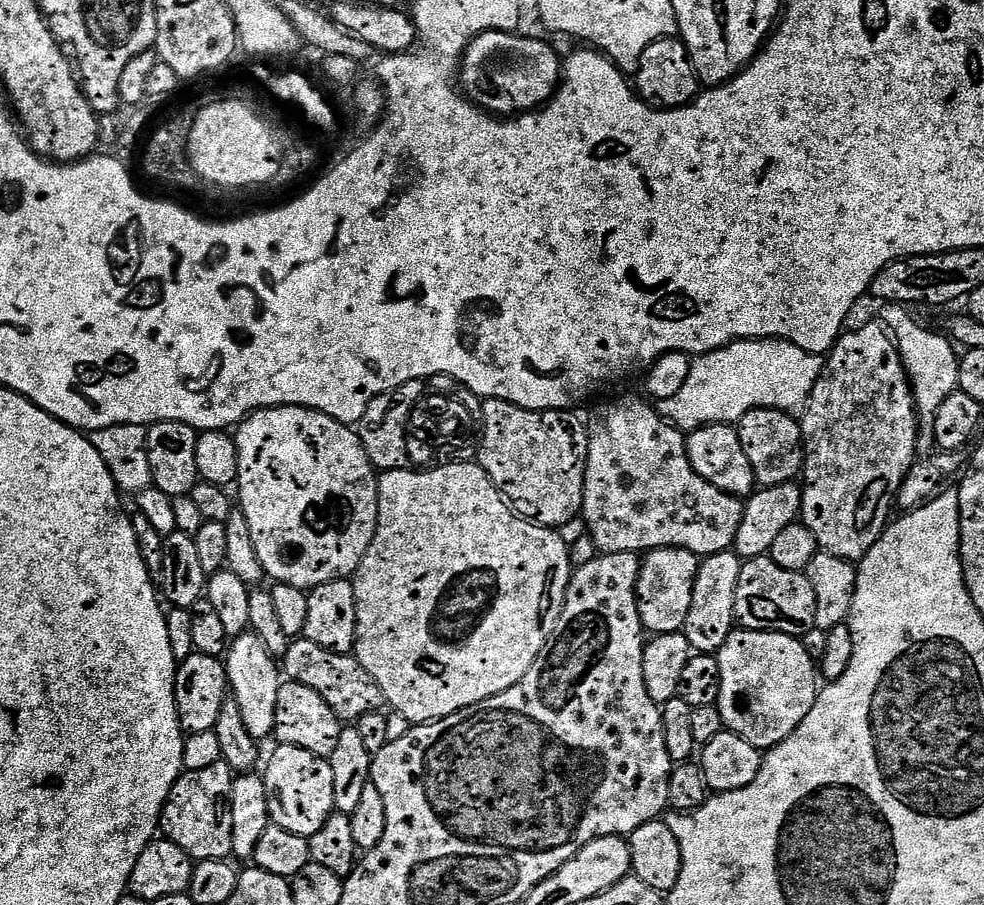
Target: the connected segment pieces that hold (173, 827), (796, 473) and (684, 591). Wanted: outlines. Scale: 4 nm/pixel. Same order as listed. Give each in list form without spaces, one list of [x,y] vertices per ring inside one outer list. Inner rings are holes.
[[[226,761],[214,762],[207,770],[184,772],[174,782],[170,798],[160,815],[163,835],[197,860],[228,860],[232,856],[234,818],[230,810],[230,790],[234,773]]]
[[[755,408],[740,419],[740,423],[735,425],[735,430],[742,442],[742,450],[746,450],[746,458],[754,470],[757,485],[769,488],[779,484],[790,484],[803,473],[804,433],[800,431],[800,425],[795,415],[779,412],[777,408]]]
[[[655,548],[653,552],[643,553],[641,560],[644,561],[639,561],[638,564],[640,573],[636,587],[636,601],[645,633],[661,636],[662,634],[683,632],[686,614],[690,614],[690,602],[694,599],[694,582],[698,578],[701,557],[685,548]]]

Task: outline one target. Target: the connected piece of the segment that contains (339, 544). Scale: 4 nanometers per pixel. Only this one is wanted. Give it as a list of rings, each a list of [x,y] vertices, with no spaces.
[[[287,404],[284,408],[260,408],[240,421],[235,429],[238,446],[238,478],[236,484],[240,488],[238,508],[244,511],[244,520],[248,523],[248,536],[252,539],[252,548],[256,551],[256,560],[269,572],[273,581],[298,586],[311,590],[326,582],[334,582],[351,577],[356,567],[362,562],[366,550],[376,533],[378,526],[378,472],[373,468],[366,450],[362,446],[359,435],[349,425],[339,424],[325,412],[315,412],[313,408],[296,408]]]

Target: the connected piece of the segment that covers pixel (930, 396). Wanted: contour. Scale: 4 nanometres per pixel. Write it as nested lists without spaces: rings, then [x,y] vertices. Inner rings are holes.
[[[884,304],[881,309],[879,319],[896,341],[896,348],[900,351],[900,357],[908,375],[908,383],[912,386],[912,397],[916,400],[917,449],[924,454],[931,453],[936,448],[934,418],[938,406],[942,406],[942,402],[946,402],[946,398],[950,398],[950,394],[954,394],[960,387],[960,356],[953,341],[947,335],[941,334],[939,336],[938,333],[923,328],[908,313],[911,311],[905,305]]]

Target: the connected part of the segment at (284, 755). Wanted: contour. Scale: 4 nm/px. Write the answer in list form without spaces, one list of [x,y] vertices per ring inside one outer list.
[[[280,744],[272,752],[272,757],[263,765],[262,775],[266,786],[268,799],[268,815],[271,823],[278,825],[282,830],[290,830],[290,834],[299,836],[313,836],[322,830],[322,826],[334,814],[334,770],[331,763],[323,756],[310,754],[310,750],[302,750],[298,746]]]

